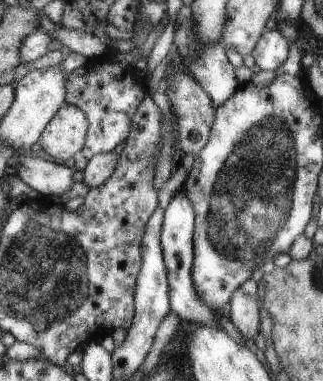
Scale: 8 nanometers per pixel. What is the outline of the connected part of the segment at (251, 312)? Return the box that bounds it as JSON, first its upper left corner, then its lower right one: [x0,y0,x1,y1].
[227,278,259,342]

